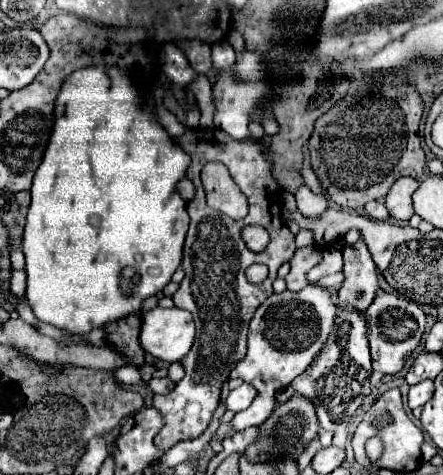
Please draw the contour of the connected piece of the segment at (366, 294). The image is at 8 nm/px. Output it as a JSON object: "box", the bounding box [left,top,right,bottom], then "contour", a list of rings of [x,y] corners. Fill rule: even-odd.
{"box":[339,240,377,314],"contour":[[[357,240],[353,248],[343,248],[345,282],[339,290],[339,308],[353,308],[365,314],[377,294],[377,266],[371,260],[367,244]]]}

